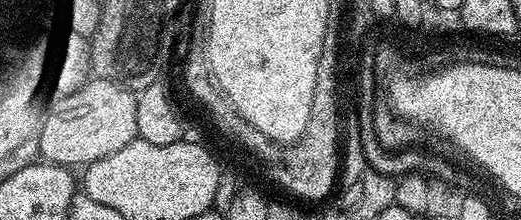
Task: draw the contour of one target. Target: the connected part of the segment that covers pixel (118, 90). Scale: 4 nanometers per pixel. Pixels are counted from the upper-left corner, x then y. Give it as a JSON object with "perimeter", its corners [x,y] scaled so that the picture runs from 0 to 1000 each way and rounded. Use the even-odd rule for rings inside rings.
{"perimeter":[[[175,355],[167,364],[159,400],[146,409],[146,427],[131,427],[102,464],[106,473],[94,477],[77,591],[73,709],[86,741],[163,755],[192,718],[207,718],[207,700],[223,700],[223,682],[246,664],[246,645],[253,645],[265,618],[265,577],[261,573],[265,464],[259,423],[248,400],[236,400],[230,382],[219,382],[211,364]]]}

